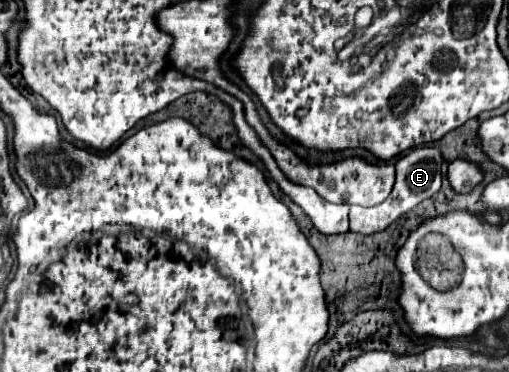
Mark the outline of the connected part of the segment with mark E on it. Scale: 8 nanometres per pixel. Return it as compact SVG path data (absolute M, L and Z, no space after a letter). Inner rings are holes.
M413 148L407 152L403 158L397 160L397 180L393 186L393 192L389 198L373 208L363 208L363 206L351 206L349 212L349 222L351 222L351 232L359 234L375 234L385 228L389 228L395 220L399 220L403 214L419 206L423 200L429 200L433 194L439 192L441 188L441 152L435 148Z

